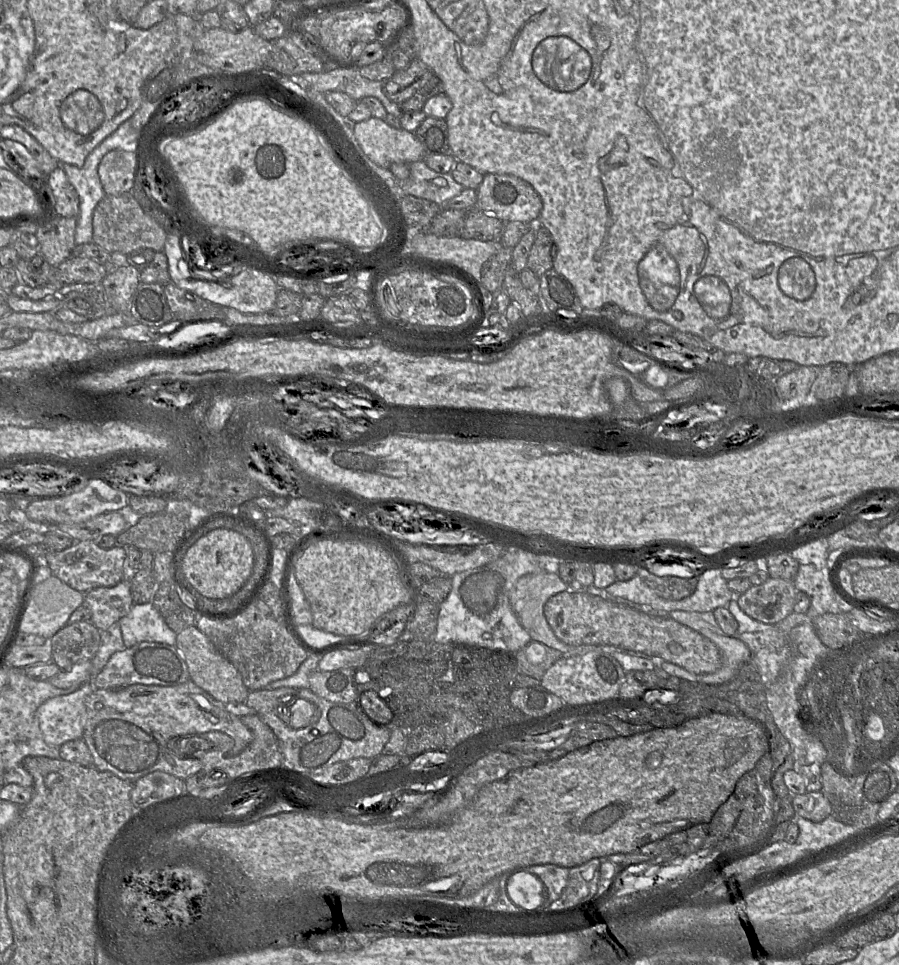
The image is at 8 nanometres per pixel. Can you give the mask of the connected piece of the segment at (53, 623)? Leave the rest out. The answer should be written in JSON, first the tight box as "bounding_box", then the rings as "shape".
{"bounding_box":[20,575,83,639],"shape":[[[52,575],[32,586],[24,608],[20,632],[51,639],[67,625],[71,614],[83,603],[83,593]]]}

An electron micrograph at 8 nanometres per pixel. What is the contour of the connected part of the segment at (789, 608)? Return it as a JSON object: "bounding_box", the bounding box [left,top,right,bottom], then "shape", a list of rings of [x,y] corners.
{"bounding_box":[736,577,797,624],"shape":[[[769,577],[760,585],[751,587],[740,595],[736,595],[736,600],[741,610],[751,618],[764,624],[778,624],[793,612],[797,589],[793,580]]]}

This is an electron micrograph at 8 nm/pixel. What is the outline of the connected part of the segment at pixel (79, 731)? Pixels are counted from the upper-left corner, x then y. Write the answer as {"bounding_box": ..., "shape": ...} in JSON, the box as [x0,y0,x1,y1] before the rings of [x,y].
{"bounding_box":[37,682,94,746],"shape":[[[86,682],[74,692],[50,698],[39,706],[37,718],[47,744],[61,746],[83,737],[87,720],[85,700],[94,689],[93,682]]]}

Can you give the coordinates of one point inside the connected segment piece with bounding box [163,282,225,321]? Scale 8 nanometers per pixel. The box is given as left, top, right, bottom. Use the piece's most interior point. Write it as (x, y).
(184, 305)

